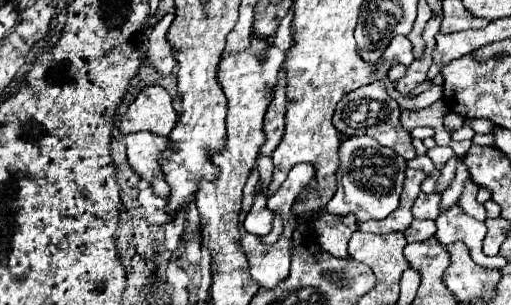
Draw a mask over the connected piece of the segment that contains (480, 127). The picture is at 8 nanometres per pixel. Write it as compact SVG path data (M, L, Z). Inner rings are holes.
M466 119L464 126L472 127L476 134L490 134L493 132L495 125L487 119Z

